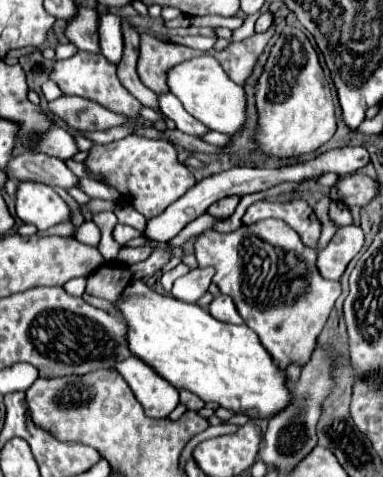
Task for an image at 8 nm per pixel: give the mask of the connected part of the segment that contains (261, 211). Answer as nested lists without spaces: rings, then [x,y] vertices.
[[[295,197],[291,201],[285,203],[253,203],[245,215],[243,215],[243,223],[251,225],[259,219],[267,219],[267,217],[277,217],[283,219],[287,225],[291,225],[299,235],[301,241],[309,247],[317,247],[317,239],[321,233],[321,223],[313,213],[313,207],[309,207],[303,199]]]

